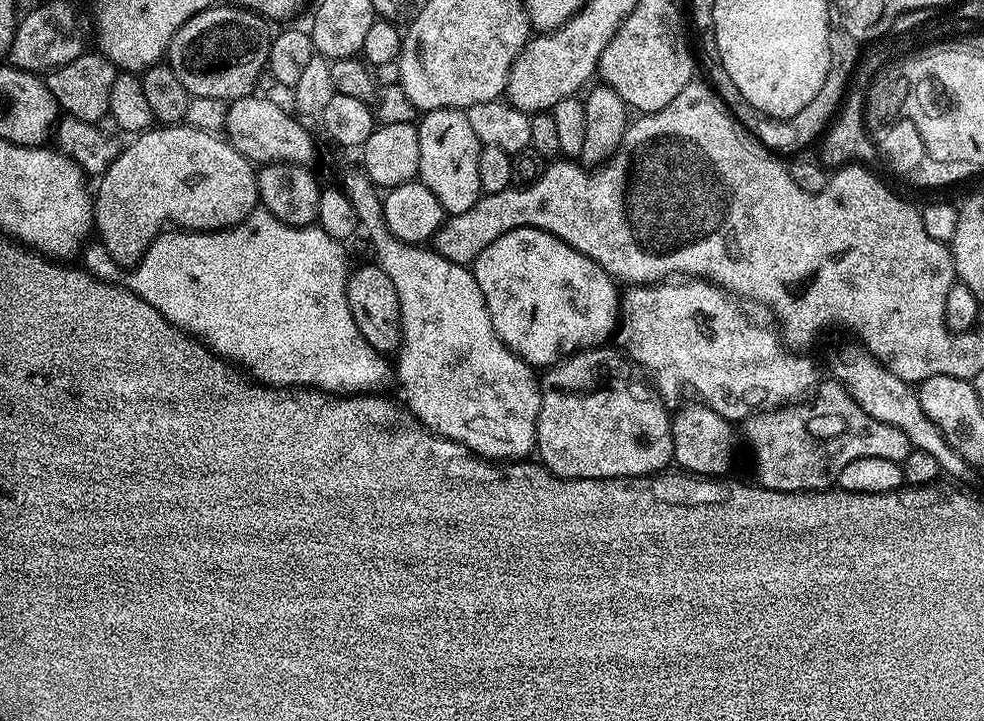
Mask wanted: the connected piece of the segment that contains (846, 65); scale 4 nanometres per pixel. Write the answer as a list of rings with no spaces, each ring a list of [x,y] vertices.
[[[842,24],[829,29],[828,41],[830,42],[831,64],[828,67],[826,79],[821,89],[818,90],[818,94],[814,96],[809,105],[804,106],[797,115],[792,115],[788,120],[776,120],[754,110],[746,102],[746,98],[743,98],[742,94],[739,93],[738,86],[731,81],[730,74],[727,74],[723,69],[715,70],[716,72],[708,77],[708,82],[719,99],[727,105],[729,112],[732,113],[735,119],[749,132],[756,135],[769,151],[780,153],[800,150],[812,142],[814,144],[824,134],[828,125],[831,124],[843,103],[853,74],[862,58],[862,53],[860,53],[861,43],[856,41],[853,34],[846,30]]]

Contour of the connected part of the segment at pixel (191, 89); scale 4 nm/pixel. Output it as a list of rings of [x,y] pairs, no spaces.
[[[243,7],[207,8],[191,16],[174,34],[168,47],[166,63],[178,74],[182,86],[193,96],[216,98],[227,102],[251,96],[257,91],[260,75],[265,75],[274,35],[269,21],[259,12]]]

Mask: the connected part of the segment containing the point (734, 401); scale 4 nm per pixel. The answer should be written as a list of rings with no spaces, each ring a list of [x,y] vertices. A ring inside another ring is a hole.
[[[699,278],[691,279],[689,282],[676,282],[680,284],[672,283],[673,282],[657,282],[651,286],[632,286],[627,289],[628,293],[626,291],[623,293],[622,332],[624,328],[625,348],[623,348],[623,351],[625,353],[632,352],[630,360],[633,365],[639,366],[639,364],[641,364],[642,367],[649,368],[650,371],[656,372],[657,378],[664,384],[689,384],[689,389],[691,389],[693,393],[702,390],[702,394],[706,394],[706,398],[710,398],[710,402],[714,402],[714,406],[718,406],[716,415],[729,422],[743,422],[757,410],[771,410],[783,405],[785,402],[795,401],[797,398],[803,397],[800,395],[802,395],[808,387],[811,389],[813,385],[817,383],[816,372],[812,369],[811,362],[804,357],[807,355],[793,354],[778,340],[776,342],[770,333],[759,328],[756,324],[748,324],[747,318],[732,305],[732,303],[734,303],[733,297],[724,292],[723,289],[717,288],[715,284],[705,282]]]

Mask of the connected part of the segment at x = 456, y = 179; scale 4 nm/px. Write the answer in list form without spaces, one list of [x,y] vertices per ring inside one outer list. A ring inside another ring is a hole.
[[[439,108],[425,112],[418,127],[419,183],[425,184],[430,194],[438,198],[448,216],[457,216],[462,214],[462,210],[470,210],[470,206],[474,206],[474,202],[478,202],[482,195],[478,182],[478,158],[482,145],[478,134],[474,134],[470,126],[467,111]]]

